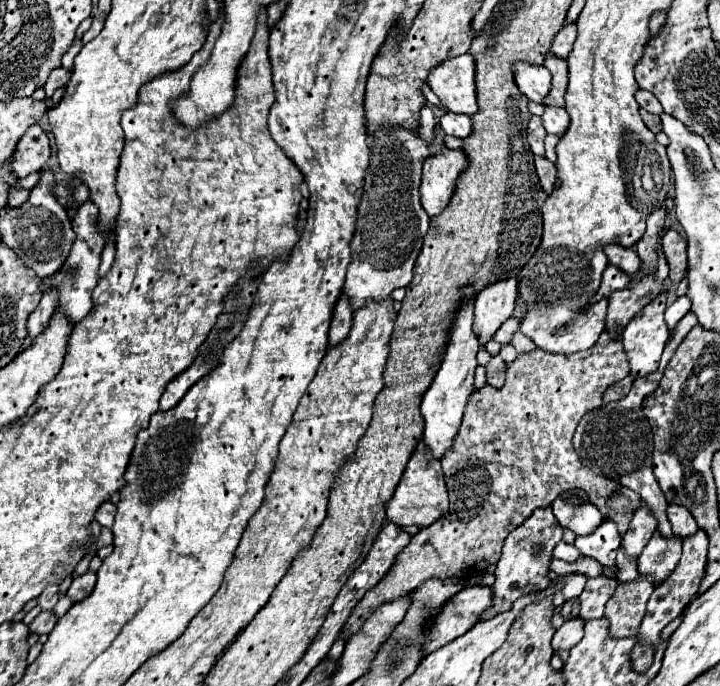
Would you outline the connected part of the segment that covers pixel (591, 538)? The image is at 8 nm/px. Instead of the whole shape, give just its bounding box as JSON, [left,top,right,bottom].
[575,520,619,568]

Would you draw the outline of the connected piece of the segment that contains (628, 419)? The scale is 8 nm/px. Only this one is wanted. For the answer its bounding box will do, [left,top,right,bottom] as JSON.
[573,312,697,538]

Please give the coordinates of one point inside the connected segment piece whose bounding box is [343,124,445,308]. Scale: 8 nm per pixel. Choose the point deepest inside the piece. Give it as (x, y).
(391, 225)

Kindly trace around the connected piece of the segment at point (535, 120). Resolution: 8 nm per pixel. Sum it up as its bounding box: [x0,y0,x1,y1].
[527,116,545,156]

